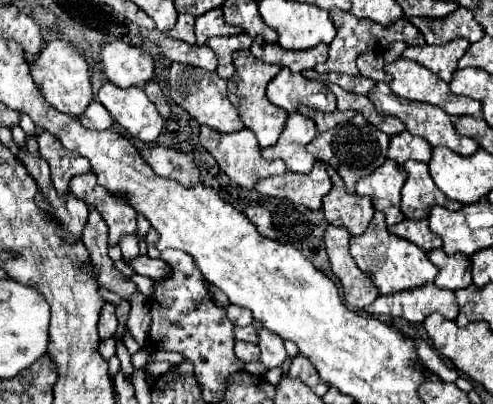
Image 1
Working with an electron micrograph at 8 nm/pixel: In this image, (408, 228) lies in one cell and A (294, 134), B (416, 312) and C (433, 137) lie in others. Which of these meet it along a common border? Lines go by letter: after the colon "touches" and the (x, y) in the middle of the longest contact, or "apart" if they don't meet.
A: apart
B: apart
C: apart

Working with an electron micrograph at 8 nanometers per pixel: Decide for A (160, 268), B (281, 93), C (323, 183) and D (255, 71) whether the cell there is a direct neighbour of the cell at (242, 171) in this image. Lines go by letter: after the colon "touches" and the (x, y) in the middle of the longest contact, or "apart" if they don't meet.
A: apart
B: apart
C: touches (268, 177)
D: touches (255, 136)

